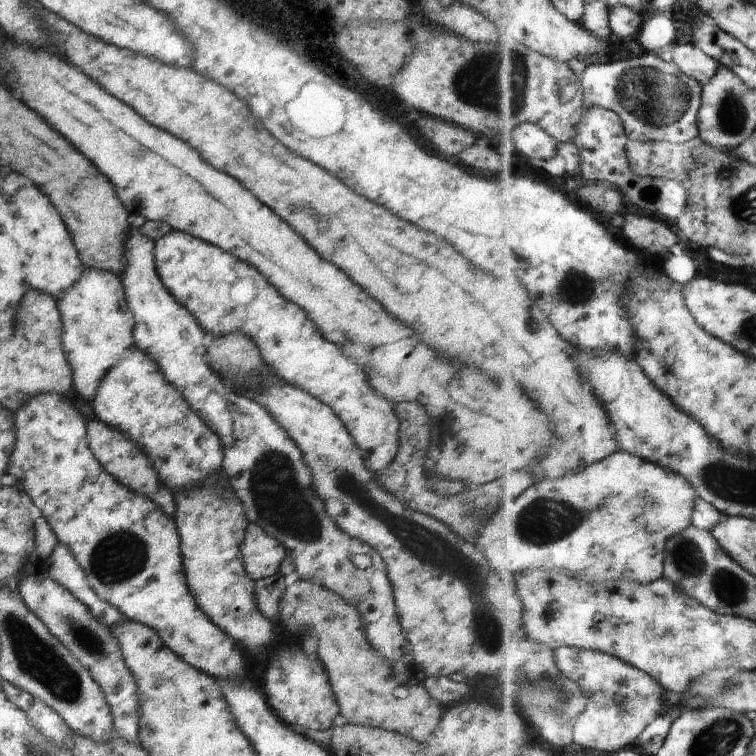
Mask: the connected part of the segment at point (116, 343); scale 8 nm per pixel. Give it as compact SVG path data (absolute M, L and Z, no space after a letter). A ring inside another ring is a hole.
M84 266L74 288L70 288L56 304L64 328L62 350L72 369L74 386L80 396L92 400L104 373L118 357L134 347L134 314L126 304L120 276Z

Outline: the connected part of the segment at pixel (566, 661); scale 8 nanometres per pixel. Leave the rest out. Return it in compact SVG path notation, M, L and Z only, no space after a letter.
M564 647L556 650L556 666L562 670L563 676L578 682L584 688L584 692L590 696L590 704L574 728L574 742L583 748L612 754L633 747L639 740L640 734L670 708L668 698L671 694L658 680L648 672L643 672L612 654L593 649Z

